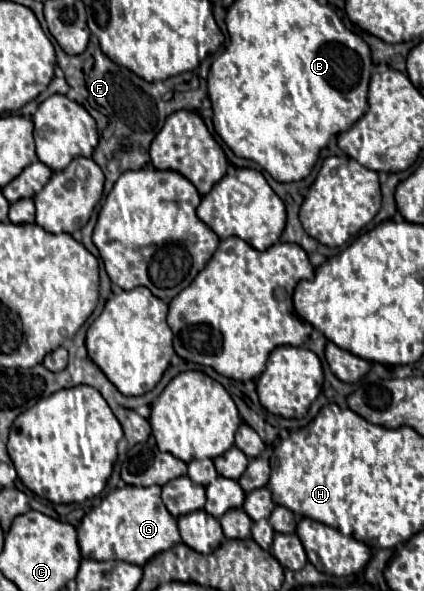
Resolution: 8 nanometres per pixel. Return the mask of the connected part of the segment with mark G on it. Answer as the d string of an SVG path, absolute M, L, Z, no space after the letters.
M123 487L111 491L99 507L87 513L77 529L79 549L85 559L93 561L127 561L143 567L155 553L171 549L181 541L177 519L171 517L161 501L161 487Z

